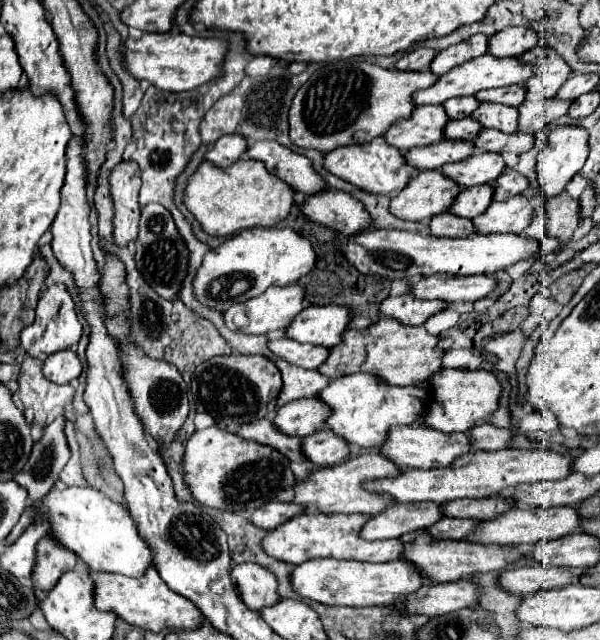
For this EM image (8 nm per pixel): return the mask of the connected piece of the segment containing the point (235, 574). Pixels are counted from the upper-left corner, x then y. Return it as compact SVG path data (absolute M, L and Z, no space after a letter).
M241 563L233 565L231 571L233 585L245 605L253 611L261 611L265 607L275 605L281 597L277 593L277 577L269 569L257 563Z

